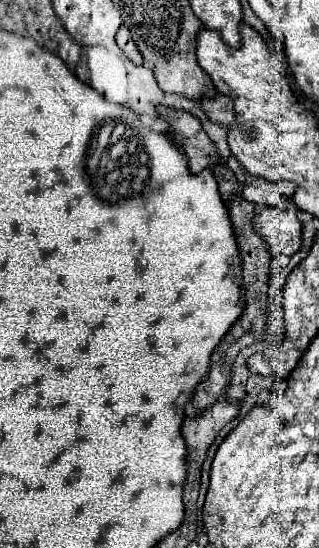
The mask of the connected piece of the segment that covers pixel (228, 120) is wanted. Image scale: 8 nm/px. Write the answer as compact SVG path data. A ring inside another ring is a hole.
M216 95L214 99L202 99L202 109L212 123L218 123L222 127L230 127L234 123L232 101L226 99L226 95Z

